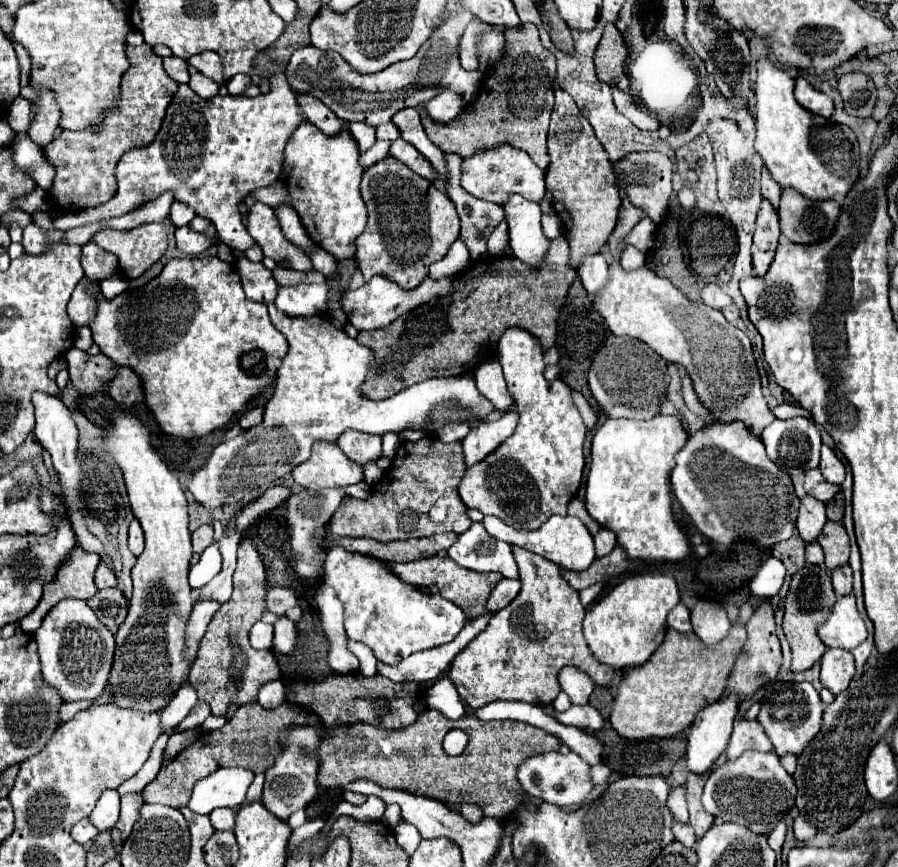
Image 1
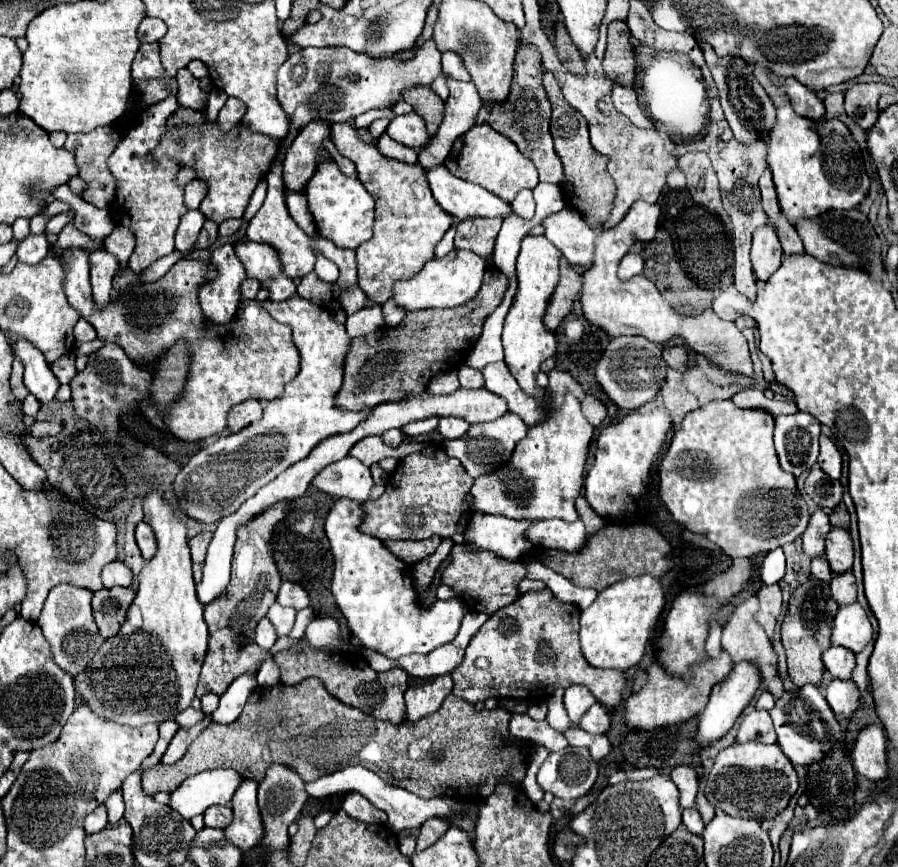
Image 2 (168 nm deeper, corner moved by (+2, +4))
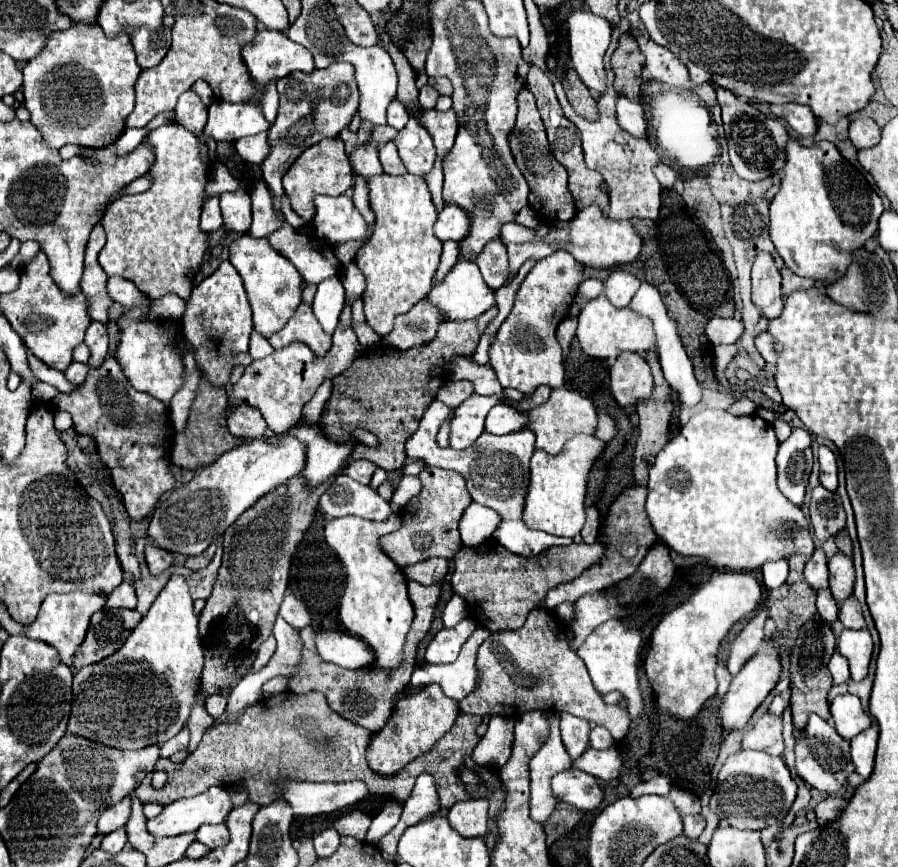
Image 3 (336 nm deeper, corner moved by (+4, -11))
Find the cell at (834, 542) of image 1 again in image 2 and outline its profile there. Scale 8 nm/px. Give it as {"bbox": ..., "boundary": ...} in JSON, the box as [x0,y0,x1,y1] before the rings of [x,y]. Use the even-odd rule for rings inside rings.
{"bbox":[826,528,854,574],"boundary":[[[832,528],[830,536],[826,536],[826,560],[834,574],[844,574],[852,568],[854,546],[846,530]]]}

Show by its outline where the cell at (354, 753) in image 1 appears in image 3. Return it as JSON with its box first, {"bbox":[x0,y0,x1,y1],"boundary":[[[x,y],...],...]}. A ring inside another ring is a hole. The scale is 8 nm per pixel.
{"bbox":[134,691,480,809],"boundary":[[[284,691],[272,699],[262,699],[250,705],[234,723],[220,723],[210,727],[204,733],[198,749],[190,753],[186,761],[172,763],[170,759],[158,759],[154,769],[164,771],[168,775],[168,783],[156,791],[150,785],[152,773],[148,773],[134,793],[142,803],[158,803],[164,807],[180,797],[194,797],[212,785],[224,789],[244,787],[254,803],[268,805],[280,795],[282,781],[286,779],[314,783],[362,779],[372,795],[384,795],[404,803],[412,793],[414,779],[420,773],[430,773],[436,783],[440,805],[450,809],[458,801],[472,799],[472,793],[458,777],[458,769],[464,767],[466,757],[472,755],[476,743],[480,741],[480,735],[476,733],[480,723],[480,715],[460,713],[452,729],[442,735],[430,751],[412,759],[398,773],[382,777],[376,775],[376,771],[372,771],[366,761],[366,749],[372,741],[372,733],[368,729],[340,717],[330,709],[324,695],[316,691],[306,695]]]}

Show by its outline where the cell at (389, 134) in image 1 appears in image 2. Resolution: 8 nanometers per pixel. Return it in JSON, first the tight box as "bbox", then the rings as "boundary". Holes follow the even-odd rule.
{"bbox":[386,112,430,150],"boundary":[[[416,112],[394,116],[386,132],[396,142],[400,142],[408,148],[414,148],[414,150],[420,150],[430,140],[430,134],[426,130],[426,122]]]}

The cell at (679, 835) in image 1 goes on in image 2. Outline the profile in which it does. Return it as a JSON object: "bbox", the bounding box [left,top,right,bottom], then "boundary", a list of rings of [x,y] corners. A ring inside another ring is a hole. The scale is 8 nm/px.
{"bbox":[682,808,704,834],"boundary":[[[686,808],[682,812],[682,824],[694,834],[702,834],[702,830],[704,830],[704,822],[702,822],[700,812],[696,808]]]}

